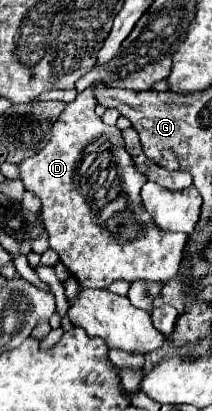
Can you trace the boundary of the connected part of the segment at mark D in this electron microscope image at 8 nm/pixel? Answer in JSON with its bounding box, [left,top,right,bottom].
[18,81,188,289]

